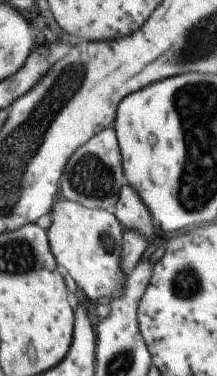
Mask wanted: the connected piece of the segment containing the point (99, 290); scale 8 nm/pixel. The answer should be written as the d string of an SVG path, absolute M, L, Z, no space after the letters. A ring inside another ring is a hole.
M60 196L53 209L47 233L57 262L74 279L78 292L87 301L109 298L114 301L127 290L128 274L123 272L125 227L114 211L89 208Z

